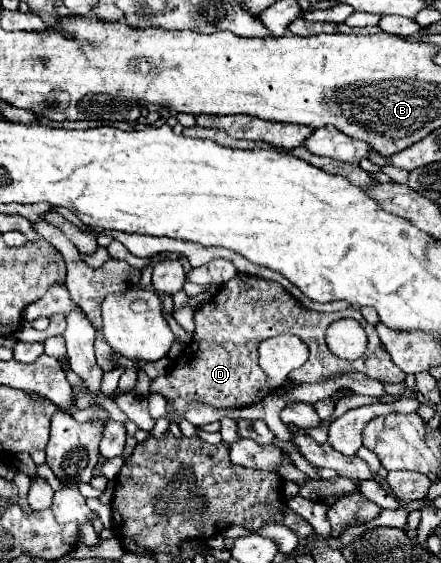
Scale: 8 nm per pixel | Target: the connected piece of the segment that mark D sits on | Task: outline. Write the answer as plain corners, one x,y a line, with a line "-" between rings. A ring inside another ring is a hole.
237,274
227,284
219,288
219,292
201,308
195,310
195,334
191,344
183,350
179,360
175,362
173,370
167,376
155,378
151,382
151,392
163,394
167,400
173,402
177,414
183,418
185,410
193,402
203,402
215,408
231,408
239,404
253,404
257,394
265,388
267,378
257,364
257,346
261,340
293,332
299,334
301,340
307,340
307,346
311,350
309,360
299,368
293,370
291,382
323,382
335,376
341,376
345,372
363,372
369,374
373,380
381,380
397,384
405,380
405,374
393,366
389,354
385,348
381,348
381,340
377,338
377,332
373,326
365,322
359,310
347,308
333,314
321,314
307,310
299,306
299,302
285,292
285,288
279,282
251,276
251,274
-
339,318
355,318
365,328
369,342
371,342
371,356
353,362
337,360
327,344
325,344
325,330
329,324
333,324

